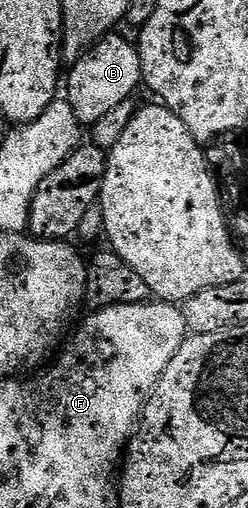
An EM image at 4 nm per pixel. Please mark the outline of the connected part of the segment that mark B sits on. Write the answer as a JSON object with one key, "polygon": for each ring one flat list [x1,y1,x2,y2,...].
{"polygon":[[113,32,104,35,95,46,84,51,71,63,72,71,67,71,66,101,82,124,93,124,114,110,118,105,133,97,136,89,141,89,140,52,120,35]]}

